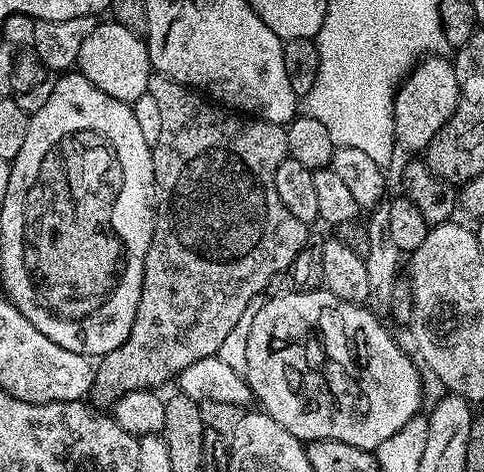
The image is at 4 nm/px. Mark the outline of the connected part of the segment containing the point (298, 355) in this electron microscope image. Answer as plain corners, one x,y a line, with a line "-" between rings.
324,287
312,289
310,293
300,291
281,293
278,297
268,298
264,303
266,305
261,310
256,310
253,313
251,335
247,335
247,367
243,376
249,382
249,389
254,398
258,402
261,400
260,408
269,413
271,419
275,419
275,423
283,423
283,427
287,427
287,431
291,431
291,435
295,435
303,443
322,441
323,439
339,439
339,443
351,443
351,447
376,451
379,443
391,439
391,435
395,435
395,431
399,431
399,427
403,427
403,423
414,420
420,414
417,412
421,409
421,403
423,404
422,370
410,354
404,353
396,345
394,334
389,329
385,330
385,325
381,322
384,320
372,309
364,304
356,305
350,301
339,299

